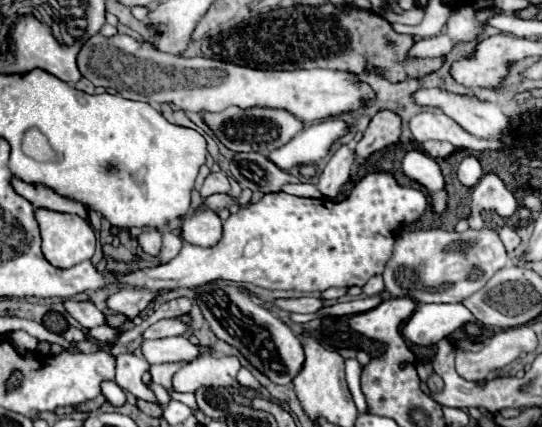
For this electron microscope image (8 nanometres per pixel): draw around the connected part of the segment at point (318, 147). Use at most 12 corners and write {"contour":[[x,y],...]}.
{"contour":[[341,120],[299,132],[269,158],[283,170],[327,156],[345,134]]}

